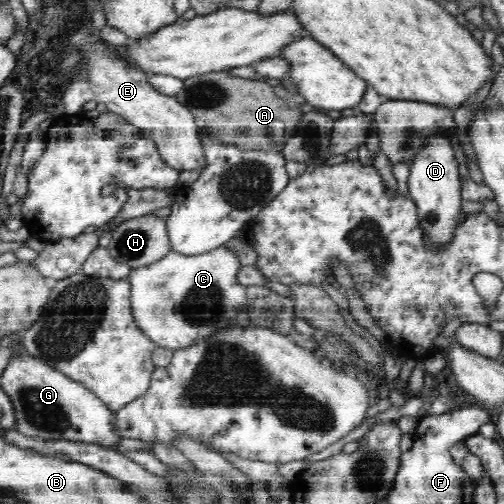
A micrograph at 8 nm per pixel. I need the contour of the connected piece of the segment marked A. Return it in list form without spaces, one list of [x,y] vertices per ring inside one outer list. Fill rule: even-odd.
[[[220,71],[198,74],[183,81],[184,86],[175,97],[192,112],[194,118],[202,120],[208,126],[207,134],[216,134],[216,127],[220,126],[220,138],[228,138],[228,142],[242,142],[242,146],[248,146],[248,150],[282,152],[288,140],[294,136],[296,125],[304,113],[297,105],[288,104],[278,97],[273,87],[262,79],[246,79]]]

